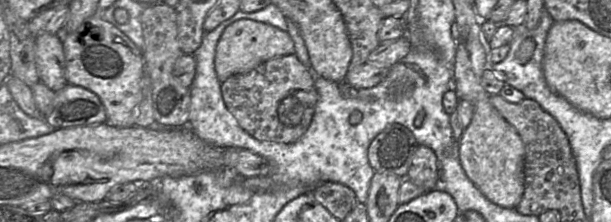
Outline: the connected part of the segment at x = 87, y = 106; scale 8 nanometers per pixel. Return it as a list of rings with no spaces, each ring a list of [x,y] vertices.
[[[67,84],[55,93],[54,107],[45,121],[55,129],[88,127],[107,122],[106,110],[90,90]]]

